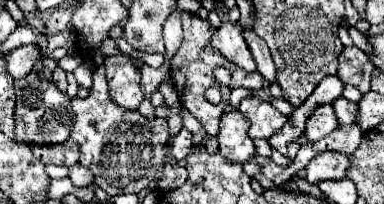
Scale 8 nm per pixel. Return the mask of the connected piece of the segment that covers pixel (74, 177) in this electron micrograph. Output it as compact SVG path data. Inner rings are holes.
M71 165L69 167L69 179L75 187L87 187L93 185L93 173L83 165Z

